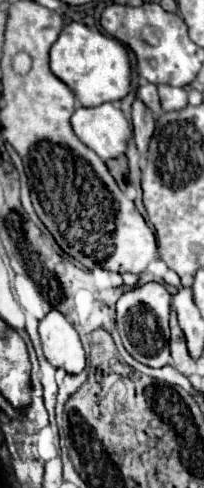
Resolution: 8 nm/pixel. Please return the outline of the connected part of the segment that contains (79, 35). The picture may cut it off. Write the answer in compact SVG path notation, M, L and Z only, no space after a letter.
M80 22L64 26L58 40L52 44L50 70L74 92L82 106L116 102L130 92L130 58L126 48L116 38L92 30Z

